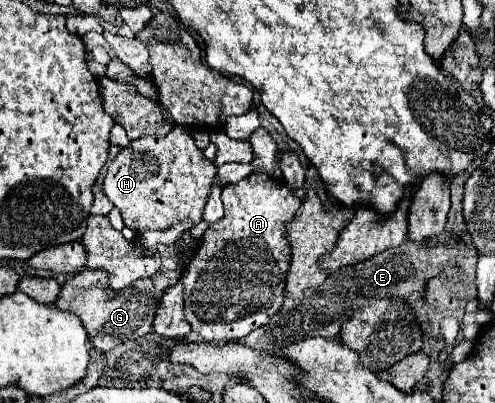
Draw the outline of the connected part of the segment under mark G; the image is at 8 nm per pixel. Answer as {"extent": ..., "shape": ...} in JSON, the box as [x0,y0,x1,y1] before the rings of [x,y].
{"extent":[55,230,201,352],"shape":[[[191,230],[183,232],[183,236],[175,244],[158,245],[156,249],[162,260],[159,271],[151,277],[136,280],[133,286],[129,286],[121,292],[111,290],[109,274],[105,270],[101,270],[101,268],[99,270],[83,270],[63,284],[55,306],[79,316],[79,320],[83,322],[93,346],[97,350],[107,352],[107,350],[119,346],[121,342],[127,342],[131,338],[139,338],[139,336],[153,330],[153,318],[155,318],[155,312],[159,308],[159,300],[161,300],[163,292],[167,292],[169,286],[177,284],[181,274],[183,274],[179,270],[181,260],[183,260],[179,256],[179,252],[193,256],[199,250],[199,246],[201,246],[201,238],[195,238],[191,234]]]}

